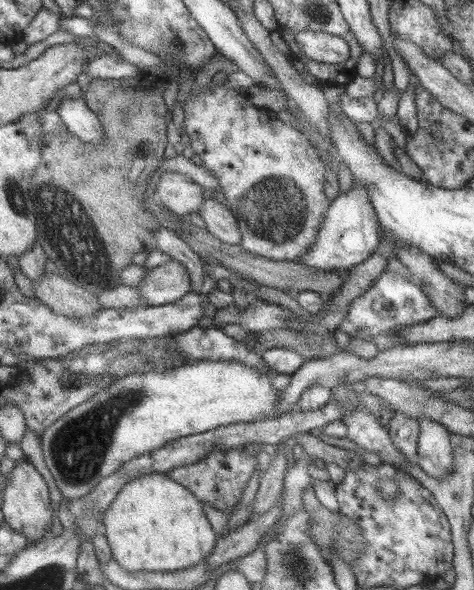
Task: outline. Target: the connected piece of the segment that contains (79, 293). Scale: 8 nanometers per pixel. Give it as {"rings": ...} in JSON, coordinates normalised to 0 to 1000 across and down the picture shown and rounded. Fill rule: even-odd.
{"rings":[[[95,459],[89,463],[80,476],[68,478],[68,486],[72,498],[91,519],[99,519],[108,529],[133,537],[192,542],[192,539],[200,536],[200,531],[217,525],[203,500],[188,497],[181,490],[175,490],[139,473],[133,473],[127,466],[120,466],[116,459]]]}

